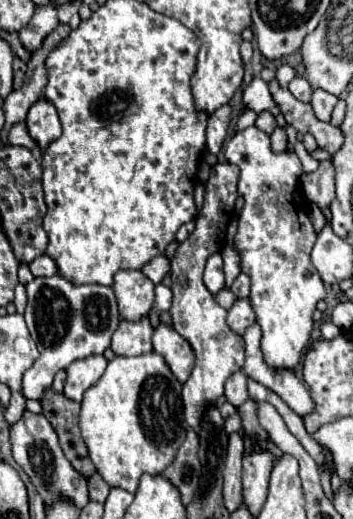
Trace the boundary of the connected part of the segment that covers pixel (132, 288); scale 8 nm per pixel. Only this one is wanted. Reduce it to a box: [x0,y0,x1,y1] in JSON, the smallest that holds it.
[114,270,154,322]

